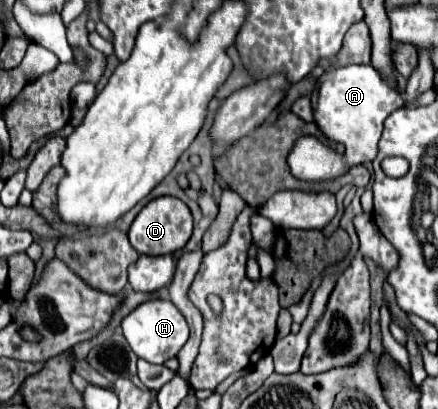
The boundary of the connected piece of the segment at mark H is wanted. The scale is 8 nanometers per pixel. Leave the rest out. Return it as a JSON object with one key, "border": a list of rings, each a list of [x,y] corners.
{"border":[[[153,298],[139,304],[121,320],[121,328],[131,350],[151,364],[165,364],[169,358],[175,358],[189,340],[189,326],[185,322],[185,316],[169,298]]]}

